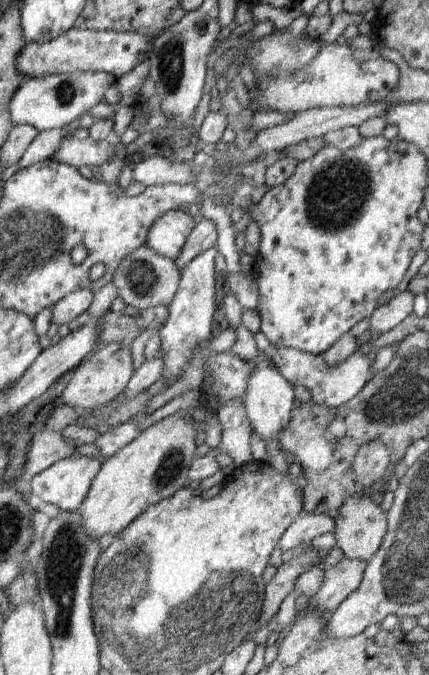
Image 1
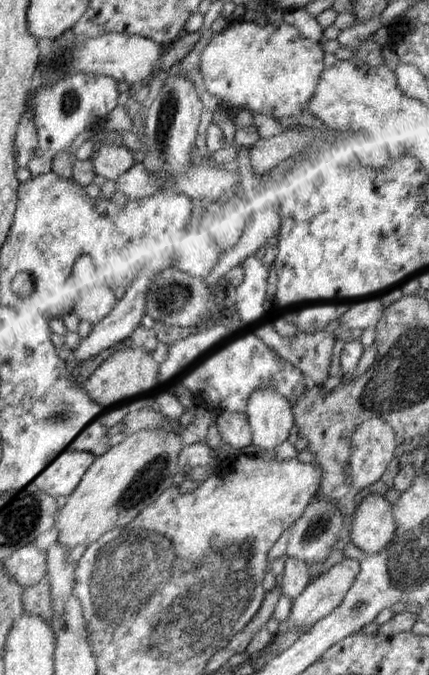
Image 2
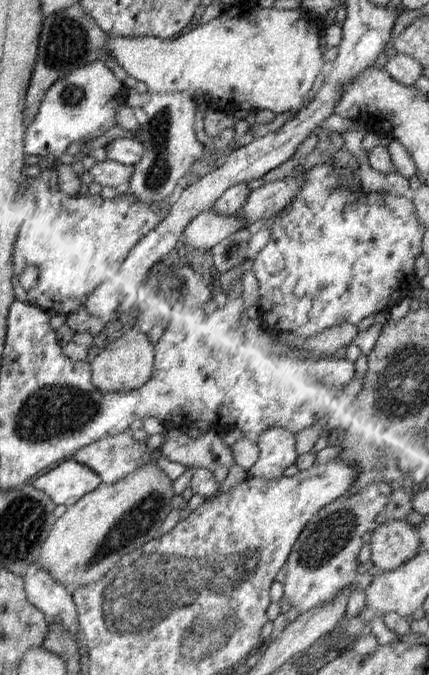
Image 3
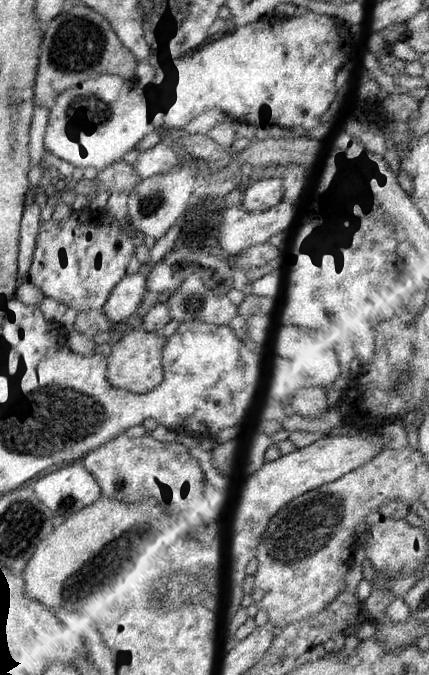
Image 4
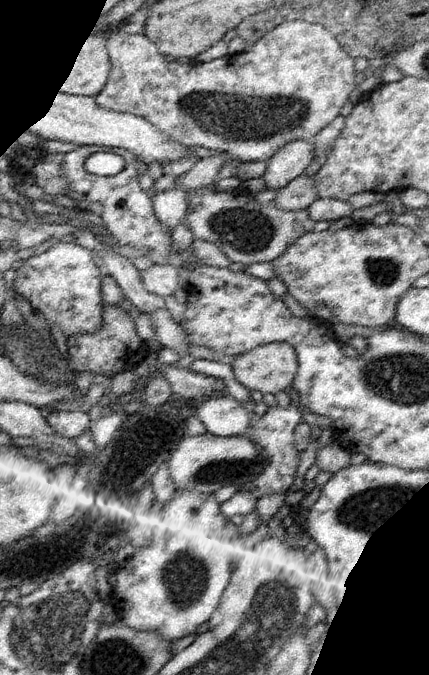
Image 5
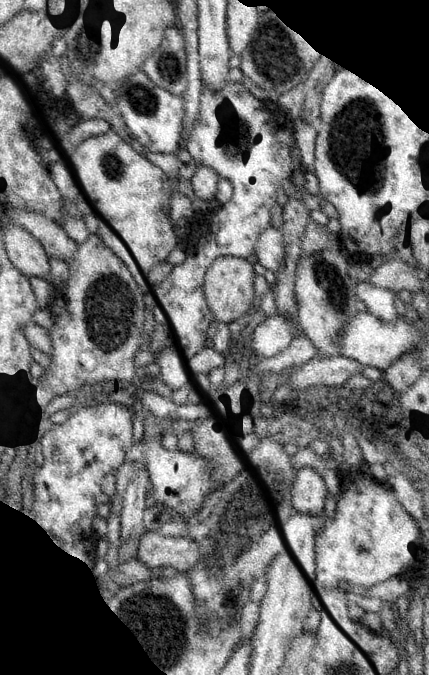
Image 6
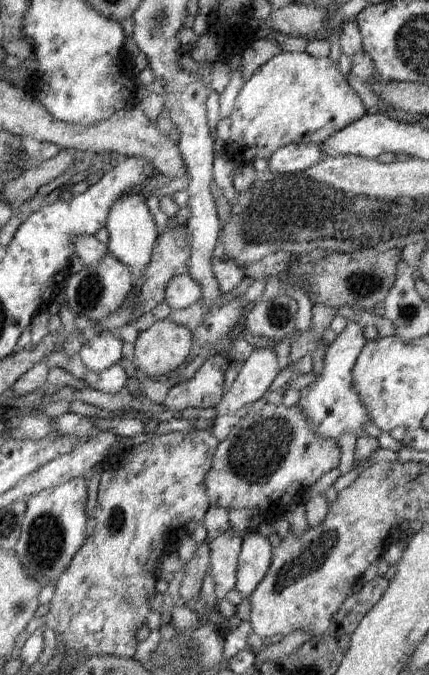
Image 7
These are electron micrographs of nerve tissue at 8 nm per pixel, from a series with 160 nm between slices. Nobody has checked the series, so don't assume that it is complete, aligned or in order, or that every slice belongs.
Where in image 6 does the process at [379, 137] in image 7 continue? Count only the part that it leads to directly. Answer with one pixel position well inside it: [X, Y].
[296, 541]

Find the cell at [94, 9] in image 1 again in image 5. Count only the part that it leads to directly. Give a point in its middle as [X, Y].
[42, 634]

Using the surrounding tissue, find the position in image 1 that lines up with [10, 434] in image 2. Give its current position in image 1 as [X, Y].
[3, 430]

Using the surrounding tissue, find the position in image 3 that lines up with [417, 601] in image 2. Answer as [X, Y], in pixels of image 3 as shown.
[421, 613]

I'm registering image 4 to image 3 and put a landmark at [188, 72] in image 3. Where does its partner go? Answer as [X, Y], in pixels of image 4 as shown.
[203, 83]

